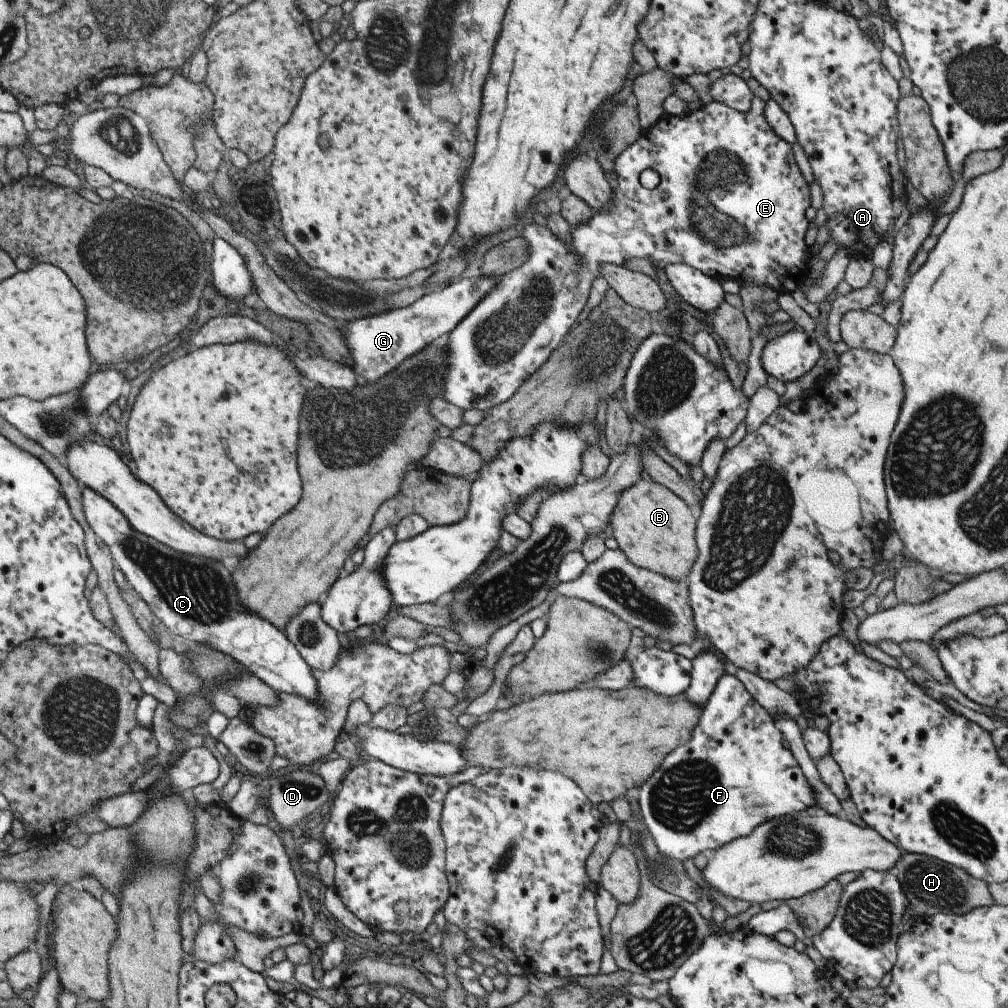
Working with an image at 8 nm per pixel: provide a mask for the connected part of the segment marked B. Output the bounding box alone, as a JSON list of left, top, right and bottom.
[609,478,698,580]

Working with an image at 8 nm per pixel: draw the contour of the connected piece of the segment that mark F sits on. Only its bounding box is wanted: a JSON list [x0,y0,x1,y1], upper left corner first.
[639,672,815,861]

